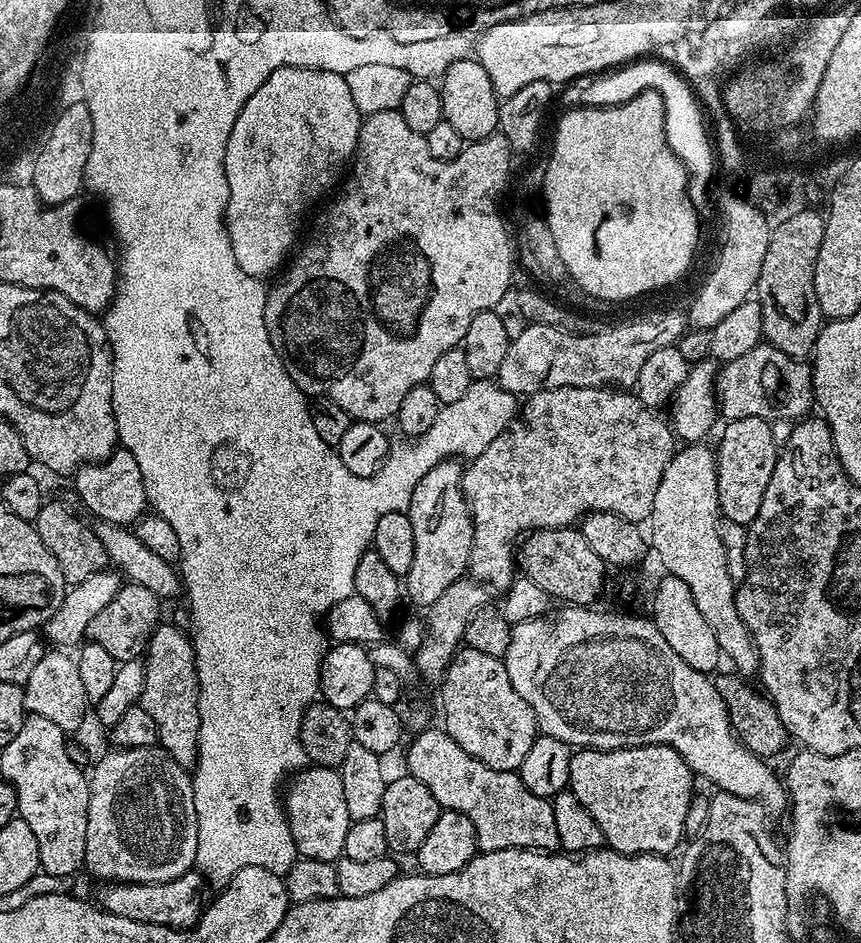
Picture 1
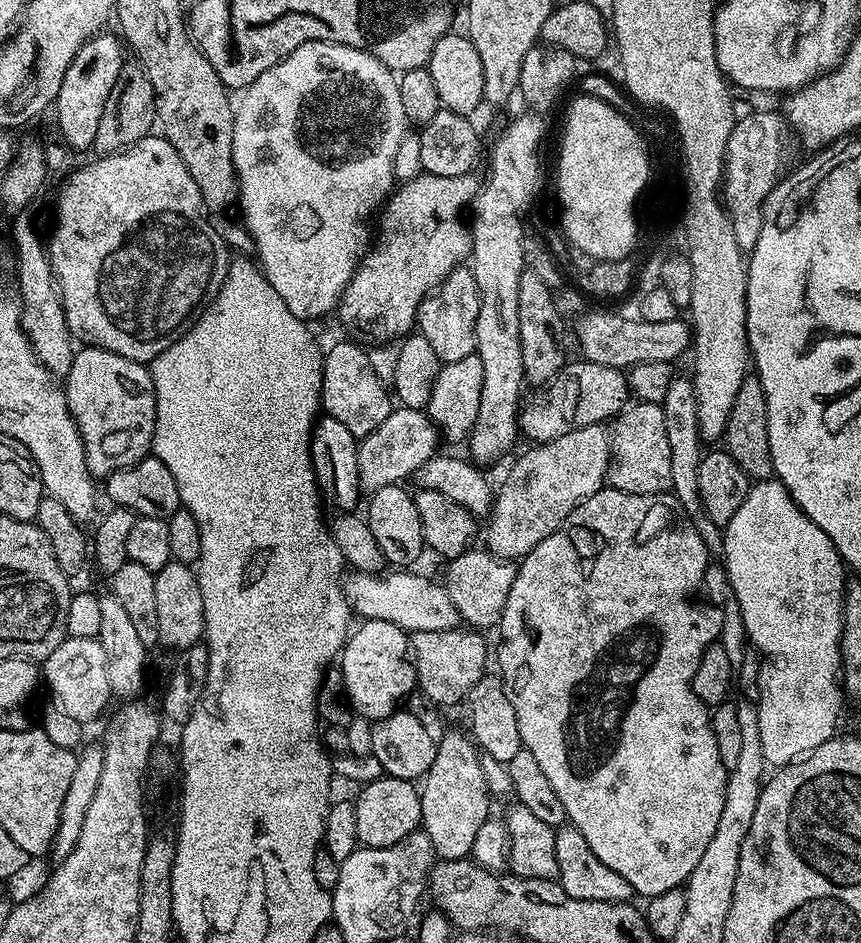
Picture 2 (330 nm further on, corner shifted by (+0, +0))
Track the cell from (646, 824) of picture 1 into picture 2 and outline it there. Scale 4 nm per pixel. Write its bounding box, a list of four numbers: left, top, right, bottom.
[494,486,728,897]

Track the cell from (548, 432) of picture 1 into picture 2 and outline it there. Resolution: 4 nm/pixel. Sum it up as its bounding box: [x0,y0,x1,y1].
[607,402,671,496]

